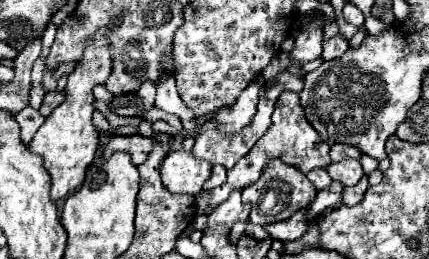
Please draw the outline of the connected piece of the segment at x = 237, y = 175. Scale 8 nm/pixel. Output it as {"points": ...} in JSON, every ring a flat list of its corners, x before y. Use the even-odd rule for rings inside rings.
{"points":[[284,91,280,95,278,103,276,103,274,113,272,113,272,125,270,125,270,129,266,131,266,135,262,139,258,139,256,147,252,147,252,151,244,159,240,159,240,163,236,163,236,167,232,167,228,171,226,183,218,185,218,187,214,187,210,191,212,193,212,201,204,209,204,215,210,215,212,207,218,207,222,201,226,201,228,195,234,189,246,187,242,183,254,183,260,177,260,171,268,165,268,159,272,159,272,157,282,159,286,165,292,165,292,167,300,169,302,173,308,173,308,171,318,169,318,167,328,167,328,163,330,163,330,155,328,153,330,153,330,145,320,139,320,135,316,133,316,129,304,117,304,111,300,107,300,97,296,93,292,93,292,91]]}

